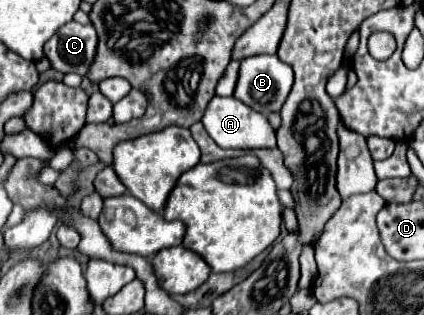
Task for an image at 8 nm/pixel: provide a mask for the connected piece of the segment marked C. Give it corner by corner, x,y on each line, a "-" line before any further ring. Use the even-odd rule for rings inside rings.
71,21
59,27
43,49
55,71
85,75
95,57
97,33
93,25

